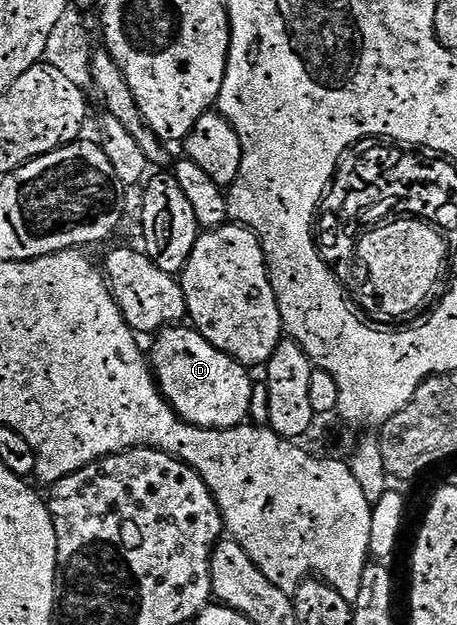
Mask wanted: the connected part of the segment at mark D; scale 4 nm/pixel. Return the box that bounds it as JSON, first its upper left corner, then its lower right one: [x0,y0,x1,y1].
[151,327,255,429]

